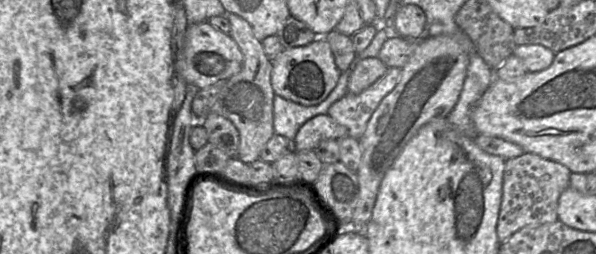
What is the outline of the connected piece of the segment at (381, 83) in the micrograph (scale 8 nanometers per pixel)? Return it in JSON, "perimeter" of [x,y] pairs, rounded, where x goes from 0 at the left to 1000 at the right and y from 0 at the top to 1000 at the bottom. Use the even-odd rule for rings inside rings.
{"perimeter":[[[653,268],[649,287],[604,370],[582,366],[560,402],[549,453],[584,508],[584,535],[602,551],[639,394],[669,323],[671,268]]]}

